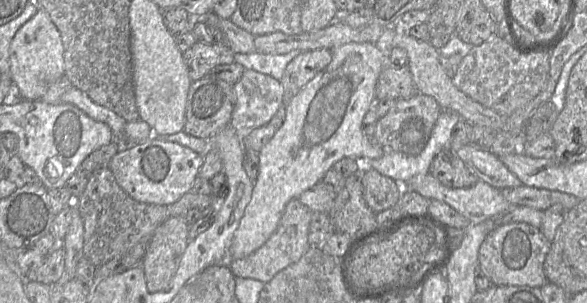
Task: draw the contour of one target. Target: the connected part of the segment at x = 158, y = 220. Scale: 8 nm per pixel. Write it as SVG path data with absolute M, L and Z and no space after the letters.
M109 166L93 171L83 194L75 200L84 222L84 257L96 267L124 255L139 243L149 243L156 229L170 218L167 206L131 198L119 186Z

